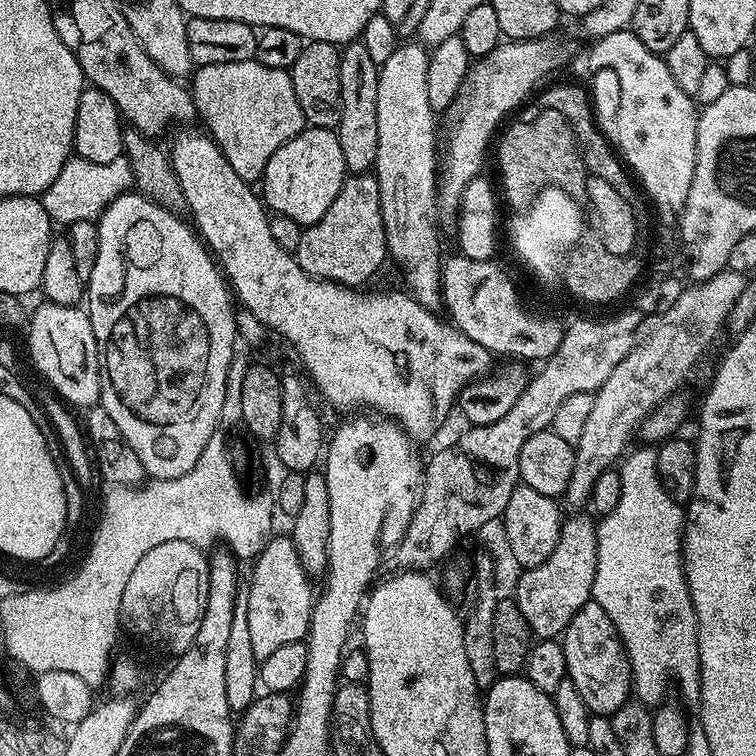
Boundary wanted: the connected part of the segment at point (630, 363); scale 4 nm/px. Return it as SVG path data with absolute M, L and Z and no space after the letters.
M725 270L714 274L714 278L693 283L693 288L685 287L678 302L670 310L659 313L660 321L653 326L652 333L637 342L630 354L614 366L614 374L594 393L590 414L586 414L582 435L574 446L574 471L562 497L565 505L568 503L572 510L580 510L591 501L598 474L613 467L629 451L628 443L632 436L634 440L642 421L679 389L676 387L691 374L692 367L703 358L716 335L721 335L745 281L745 273Z

